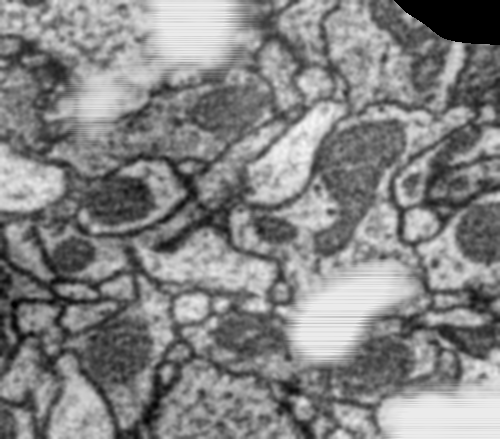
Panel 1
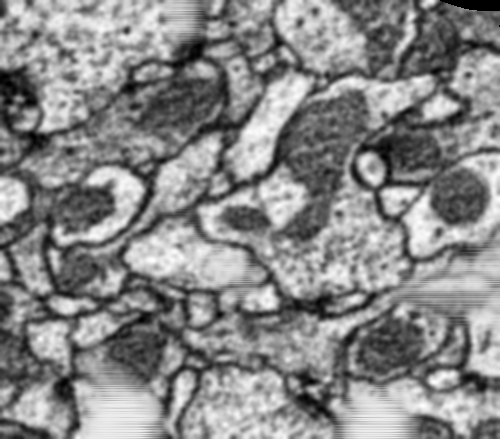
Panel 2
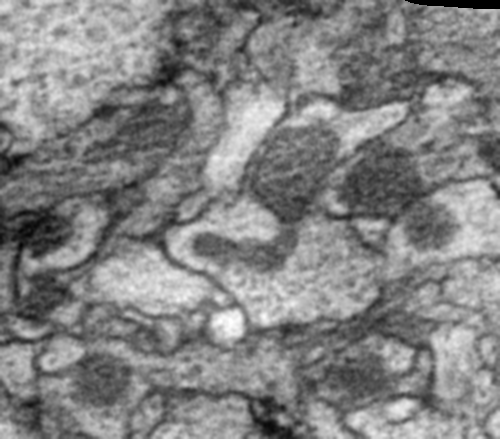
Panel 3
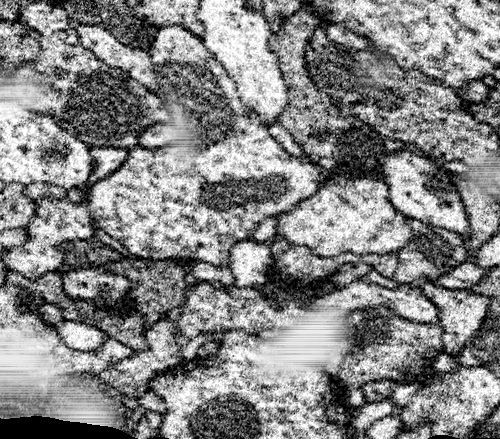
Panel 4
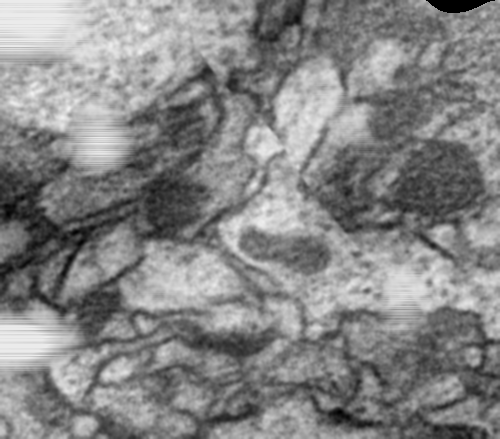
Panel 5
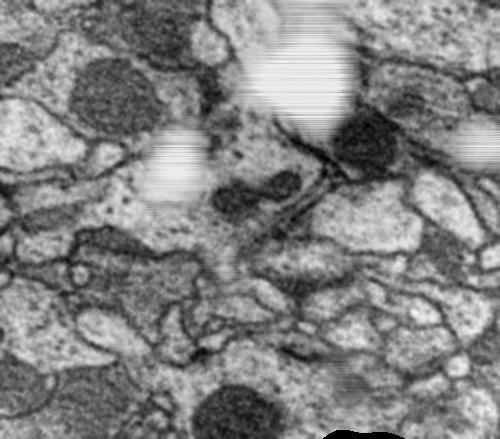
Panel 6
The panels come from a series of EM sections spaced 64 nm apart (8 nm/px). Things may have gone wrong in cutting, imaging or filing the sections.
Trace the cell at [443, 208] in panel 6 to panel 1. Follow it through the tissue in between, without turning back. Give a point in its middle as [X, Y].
[144, 191]

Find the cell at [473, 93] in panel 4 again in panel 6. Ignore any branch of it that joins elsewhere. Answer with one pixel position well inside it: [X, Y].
[472, 85]

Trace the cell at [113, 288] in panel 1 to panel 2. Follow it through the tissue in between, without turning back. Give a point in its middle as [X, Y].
[142, 301]

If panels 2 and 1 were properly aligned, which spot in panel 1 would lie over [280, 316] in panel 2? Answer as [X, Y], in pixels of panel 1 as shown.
[270, 323]

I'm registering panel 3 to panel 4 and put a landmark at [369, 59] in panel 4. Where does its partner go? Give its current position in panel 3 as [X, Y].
[120, 115]

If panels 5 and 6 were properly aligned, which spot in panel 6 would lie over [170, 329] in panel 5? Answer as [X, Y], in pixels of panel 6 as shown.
[370, 269]

